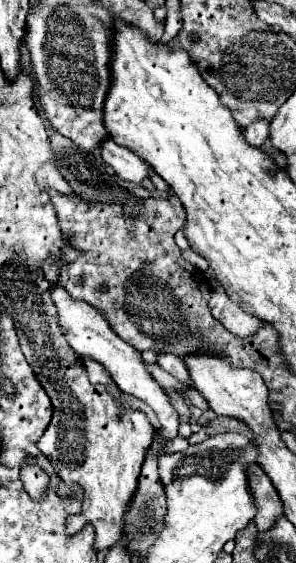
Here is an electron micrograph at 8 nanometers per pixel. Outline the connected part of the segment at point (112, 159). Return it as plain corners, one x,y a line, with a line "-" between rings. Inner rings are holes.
105,139
101,143
101,157
107,165
111,165
115,169
117,177
121,177
125,181
133,181
133,183
141,183
143,179
147,179
147,173
151,169
133,151
117,145
111,139

